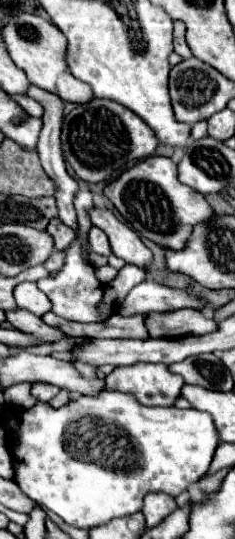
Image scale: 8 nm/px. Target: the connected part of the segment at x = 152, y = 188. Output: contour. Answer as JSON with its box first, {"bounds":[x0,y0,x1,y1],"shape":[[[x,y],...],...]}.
{"bounds":[104,157,212,247],"shape":[[[146,157],[144,161],[126,169],[118,179],[108,183],[104,187],[104,195],[134,231],[162,247],[184,247],[188,235],[192,235],[192,227],[212,217],[212,207],[206,203],[204,195],[178,181],[176,163],[168,157]]]}

